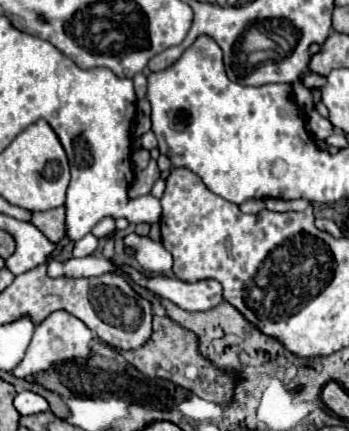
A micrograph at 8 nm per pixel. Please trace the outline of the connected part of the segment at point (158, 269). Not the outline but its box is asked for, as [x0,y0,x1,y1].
[124,232,172,276]

